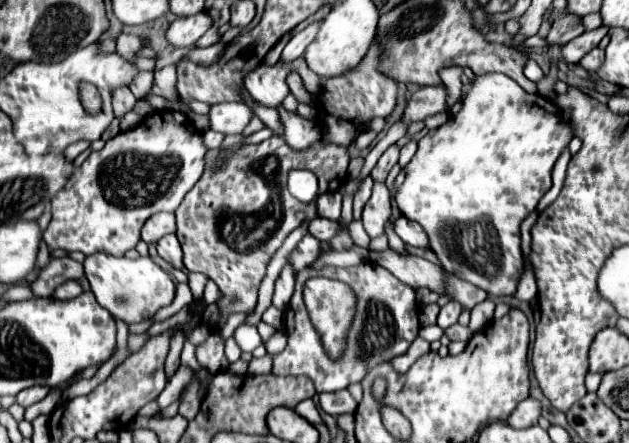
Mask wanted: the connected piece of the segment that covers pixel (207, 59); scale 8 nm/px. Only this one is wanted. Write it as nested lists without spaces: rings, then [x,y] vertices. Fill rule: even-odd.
[[[218,43],[218,45],[206,47],[206,49],[192,49],[186,57],[190,61],[194,61],[194,63],[200,63],[200,65],[210,67],[210,65],[214,65],[220,59],[222,53],[224,53],[224,43]]]

